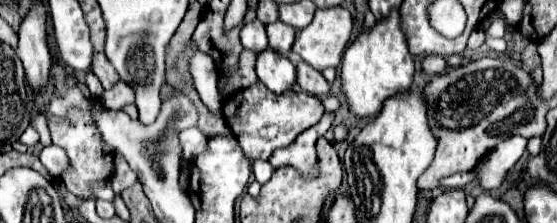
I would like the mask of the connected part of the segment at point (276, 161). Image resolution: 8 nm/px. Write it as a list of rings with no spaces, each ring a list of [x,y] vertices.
[[[325,113],[323,119],[313,125],[309,131],[303,131],[291,147],[287,149],[277,149],[271,155],[271,165],[273,167],[281,167],[281,165],[293,165],[297,169],[301,169],[301,173],[305,177],[313,177],[317,173],[317,157],[315,157],[315,141],[325,135],[325,131],[331,127],[333,123],[331,113]]]

